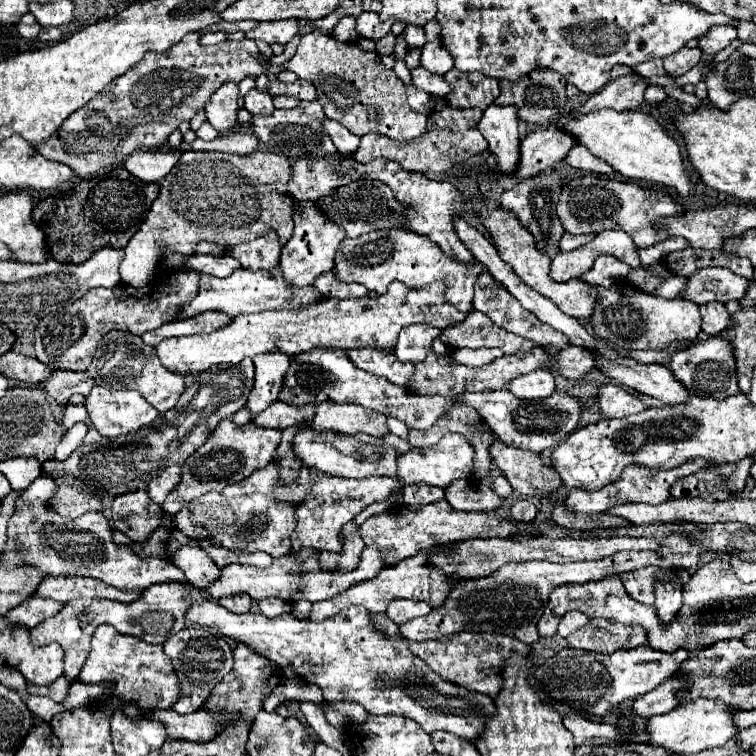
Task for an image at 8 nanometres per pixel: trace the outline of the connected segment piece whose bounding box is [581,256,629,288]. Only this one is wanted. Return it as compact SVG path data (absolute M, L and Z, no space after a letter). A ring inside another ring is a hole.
M599 256L593 270L587 276L581 276L581 278L591 282L591 284L609 288L609 286L613 286L613 280L623 280L625 278L625 270L629 270L627 264L615 260L613 256Z

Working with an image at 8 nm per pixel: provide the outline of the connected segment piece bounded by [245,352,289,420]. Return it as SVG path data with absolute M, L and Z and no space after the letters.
M283 352L259 354L253 358L253 364L255 364L255 386L245 404L251 410L251 420L279 398L283 376L289 368L289 356L283 356Z

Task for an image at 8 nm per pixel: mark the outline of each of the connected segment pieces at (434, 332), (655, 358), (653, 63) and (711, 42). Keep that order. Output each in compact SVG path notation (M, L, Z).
M413 324L403 328L399 334L399 342L395 346L395 354L401 362L421 362L431 350L433 340L441 334L441 328L431 324Z
M629 352L631 358L639 360L639 362L645 362L645 364L651 364L651 362L659 362L663 358L669 358L673 352Z
M655 58L655 60L649 60L649 62L643 62L639 66L633 68L637 74L645 76L645 78L651 78L651 76L661 76L661 74L667 74L663 72L663 60L661 58Z
M713 26L713 28L709 28L709 32L703 38L699 38L699 48L705 54L715 56L723 48L727 48L735 38L737 38L737 32L733 26Z

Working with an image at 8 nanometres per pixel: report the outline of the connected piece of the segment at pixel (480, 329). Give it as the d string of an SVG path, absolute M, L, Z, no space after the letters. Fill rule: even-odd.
M471 312L463 324L455 324L451 328L445 328L441 334L441 340L449 348L501 348L503 354L515 354L515 352L527 352L535 348L537 344L533 340L521 338L517 334L511 334L499 326L495 326L485 314Z

